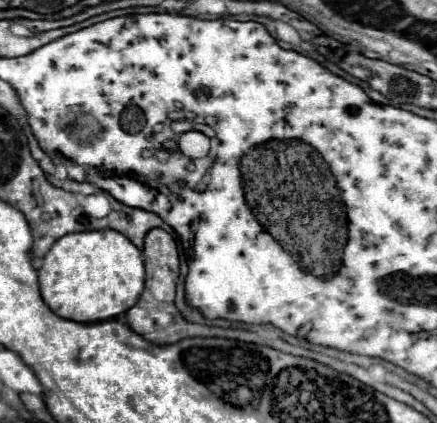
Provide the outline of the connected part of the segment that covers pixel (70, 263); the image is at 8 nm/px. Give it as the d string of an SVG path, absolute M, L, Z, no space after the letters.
M114 229L104 231L84 231L84 233L68 233L60 237L50 251L44 255L44 265L38 269L40 275L40 291L44 303L62 319L94 323L114 319L120 313L126 313L138 301L144 289L144 261L142 253L130 239Z

